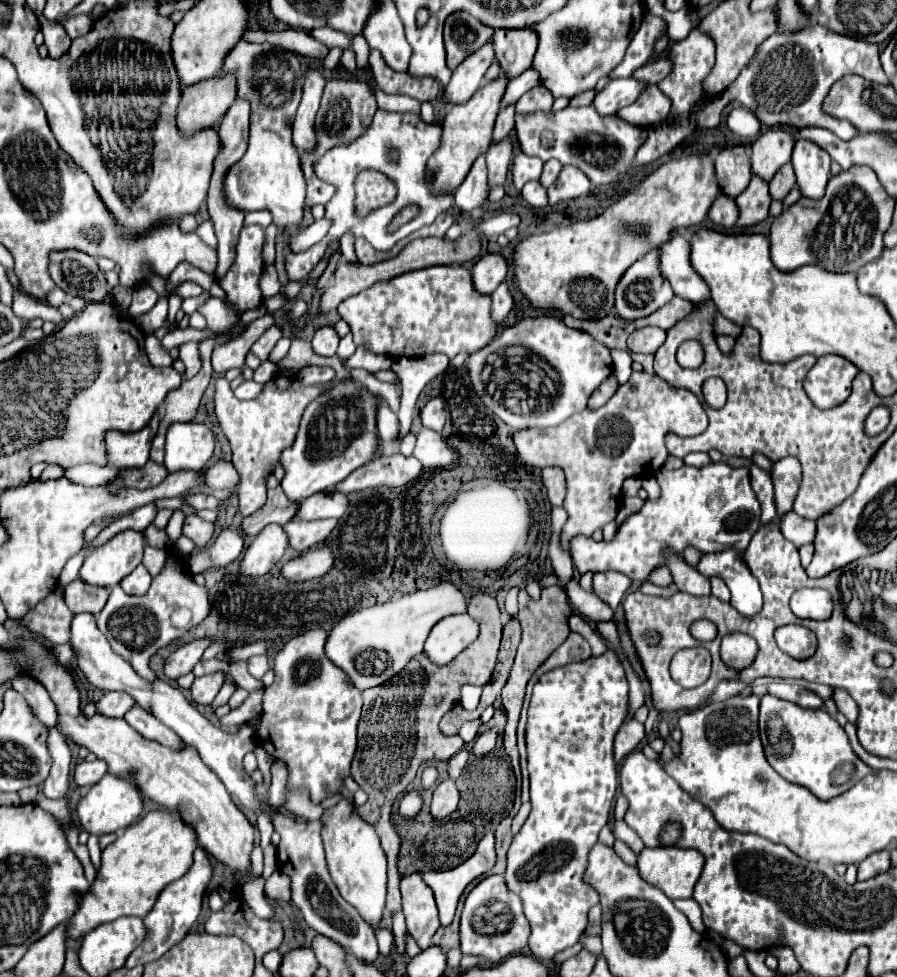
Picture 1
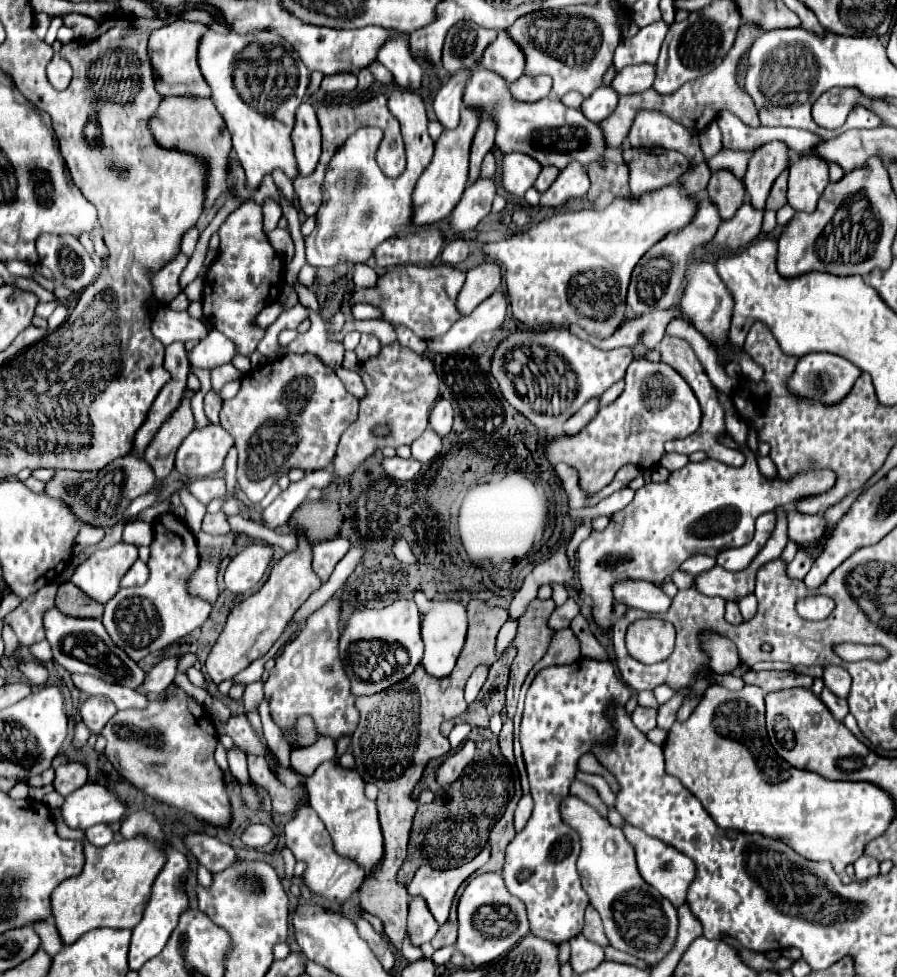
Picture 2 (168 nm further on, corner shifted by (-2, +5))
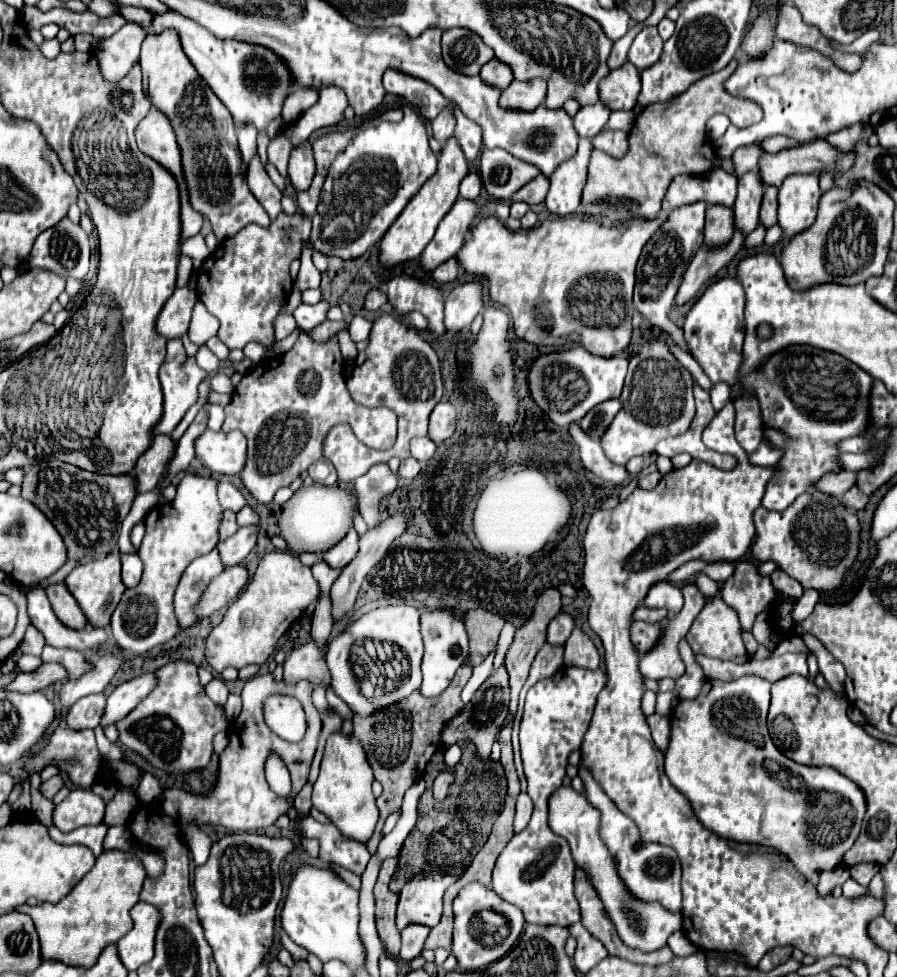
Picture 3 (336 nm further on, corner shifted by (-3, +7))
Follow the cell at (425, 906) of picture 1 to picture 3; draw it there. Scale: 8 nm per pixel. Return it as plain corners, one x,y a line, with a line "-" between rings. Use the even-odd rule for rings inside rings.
408,925
402,931
402,951
400,951
400,957
404,961
412,961
414,957
418,957
422,953
422,947
424,947
424,941
426,941
428,933
430,933
430,927

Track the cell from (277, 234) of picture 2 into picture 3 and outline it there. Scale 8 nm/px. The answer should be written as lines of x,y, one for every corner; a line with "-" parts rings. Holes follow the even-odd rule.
166,29
164,33
148,35
142,43
140,65
144,75
144,91
150,97
152,105
166,113
172,121
172,127
182,149
182,165
188,181
190,203
196,211
206,215
214,227
218,241
232,237
248,223
258,223
262,227
270,225
268,213
262,205
248,193
246,185
246,167
242,163
236,129
228,109
224,109
218,97
212,97
212,89
200,81
196,69
184,51
180,49
180,37

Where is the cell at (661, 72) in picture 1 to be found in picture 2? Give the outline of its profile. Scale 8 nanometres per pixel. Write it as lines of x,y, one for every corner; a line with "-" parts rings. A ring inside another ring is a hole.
643,63
643,65
629,65
629,67
623,67
615,75
611,87
615,89
617,95
633,95
633,93
647,91
651,87
653,79
655,79
653,65
647,65
647,63

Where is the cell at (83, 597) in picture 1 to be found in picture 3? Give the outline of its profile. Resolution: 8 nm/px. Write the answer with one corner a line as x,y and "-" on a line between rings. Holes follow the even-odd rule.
64,583
48,585
46,593
48,593
48,599
52,603
52,609
54,609
56,617
64,625
68,625
72,629
84,629
84,627
88,627
88,619
84,617
84,613
80,611
78,601
68,593
68,587

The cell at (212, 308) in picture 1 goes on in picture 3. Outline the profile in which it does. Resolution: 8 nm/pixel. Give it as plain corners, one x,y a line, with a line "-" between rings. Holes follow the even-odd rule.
300,211
294,217
280,213
278,219
272,221
268,229
256,223
246,225
234,237
224,239
218,245
218,249
204,261
204,265
200,267
202,273
198,271
198,287
196,287
198,299
220,321
218,337
220,341
226,343
228,349
244,349
244,345
250,341
258,341
266,347
274,343
274,319
292,291
292,279
288,267
292,259
300,257
302,241
308,241
308,237
310,237
310,219
306,219

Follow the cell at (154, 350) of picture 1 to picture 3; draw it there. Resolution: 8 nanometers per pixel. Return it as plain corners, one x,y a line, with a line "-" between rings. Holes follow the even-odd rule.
180,339
168,341
168,353
166,353
166,359
160,367
160,383
162,383
162,391
164,391
164,415
156,423
154,435
158,435
158,433
168,435
174,431
174,427
184,419
186,411
198,401
198,385
204,379
206,379
206,373
196,365
196,359
186,355
182,341

